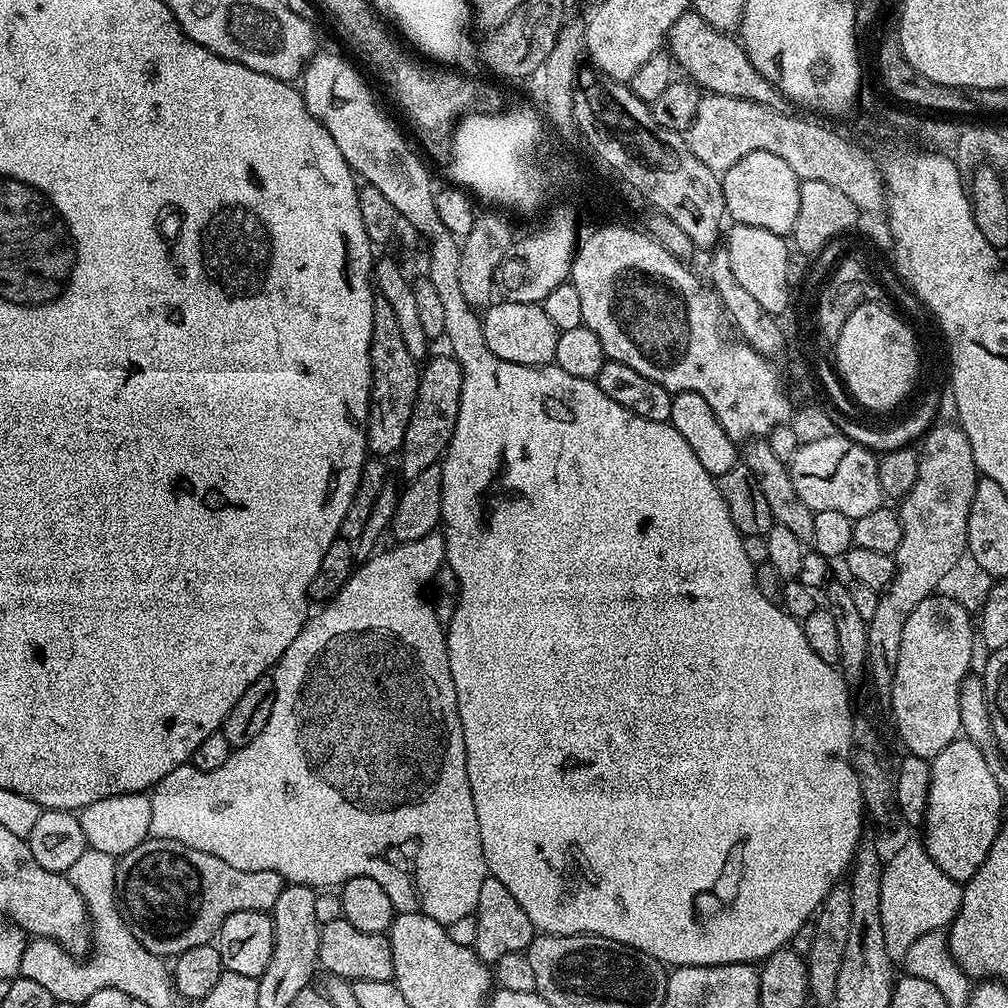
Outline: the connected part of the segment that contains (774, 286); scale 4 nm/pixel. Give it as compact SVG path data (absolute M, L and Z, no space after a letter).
M733 223L732 229L726 232L726 250L730 254L730 266L739 284L762 306L762 310L773 314L784 312L788 308L788 272L790 272L790 244L787 239L770 230L762 230L762 226L746 226Z

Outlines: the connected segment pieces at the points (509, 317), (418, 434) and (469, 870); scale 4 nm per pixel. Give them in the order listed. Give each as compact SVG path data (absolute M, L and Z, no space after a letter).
M500 298L483 309L482 323L486 346L490 346L498 358L531 368L539 368L555 361L560 333L554 322L550 322L543 303L512 302Z
M451 354L434 356L423 365L418 394L414 398L414 410L410 414L410 426L406 426L406 438L402 438L398 453L400 472L405 481L418 478L426 466L440 463L458 422L464 370Z
M434 531L417 540L405 540L392 547L396 548L390 549L389 552L377 551L371 559L361 563L353 571L346 583L337 590L336 595L321 607L324 609L317 616L315 613L305 623L304 628L298 634L298 638L294 638L294 642L290 642L290 646L286 646L282 658L270 672L274 682L274 710L270 710L270 718L266 722L266 727L262 730L262 734L258 734L258 738L254 738L254 742L233 750L230 758L226 758L226 762L222 762L222 766L218 766L218 770L207 772L191 766L176 768L163 782L155 785L154 791L160 795L160 804L168 804L168 812L160 812L160 820L176 820L176 828L192 828L192 836L184 836L186 846L190 846L194 850L202 850L206 854L214 854L218 858L222 858L222 862L230 862L230 866L235 866L237 870L274 870L278 874L282 874L282 878L287 883L305 884L308 888L317 890L335 889L350 878L362 878L363 876L374 878L374 882L378 882L378 886L382 886L382 890L386 890L386 895L390 897L390 902L396 908L397 913L420 912L424 916L434 918L434 922L447 926L458 922L458 918L466 918L475 913L478 906L478 894L482 890L482 882L489 874L486 858L482 854L482 838L478 834L478 818L474 814L474 798L470 794L470 778L466 774L466 746L464 745L464 735L462 734L462 722L458 718L456 691L450 674L446 630L437 615L437 609L432 604L431 606L428 605L428 600L424 597L424 587L430 582L432 584L437 579L437 573L445 567L444 538L439 531Z

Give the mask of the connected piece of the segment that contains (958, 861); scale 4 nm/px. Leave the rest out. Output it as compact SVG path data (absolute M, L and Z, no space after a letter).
M958 738L932 757L930 763L932 773L922 843L940 870L956 881L967 882L986 862L986 854L994 846L1006 797L998 790L998 782L994 782L994 774L990 774L990 766L974 742Z

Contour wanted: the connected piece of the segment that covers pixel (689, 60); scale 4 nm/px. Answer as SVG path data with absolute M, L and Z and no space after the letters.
M683 12L668 31L666 48L673 61L690 77L691 83L705 93L714 96L729 96L730 98L746 98L750 102L758 102L762 106L783 109L786 101L784 95L772 85L769 80L762 78L754 64L746 54L743 44L735 35L720 32L710 22L695 12Z

